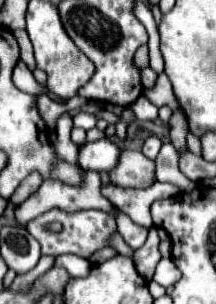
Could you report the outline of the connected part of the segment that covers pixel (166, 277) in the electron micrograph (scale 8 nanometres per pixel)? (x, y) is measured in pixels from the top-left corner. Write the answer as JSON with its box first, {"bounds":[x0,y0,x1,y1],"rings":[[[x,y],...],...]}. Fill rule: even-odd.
{"bounds":[154,260,180,288],"rings":[[[160,260],[156,274],[154,274],[154,280],[164,288],[174,286],[180,280],[180,270],[174,266],[172,260]]]}

